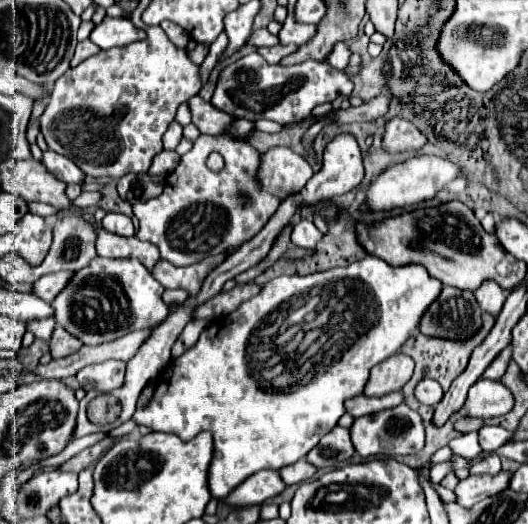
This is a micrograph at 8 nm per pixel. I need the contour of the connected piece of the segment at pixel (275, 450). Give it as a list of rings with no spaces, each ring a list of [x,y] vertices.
[[[368,255],[366,259],[350,263],[348,267],[334,267],[334,269],[328,269],[328,271],[322,271],[322,273],[312,273],[312,275],[304,275],[304,277],[288,277],[288,275],[276,277],[276,279],[268,281],[258,295],[240,303],[240,307],[236,311],[222,317],[220,321],[214,319],[200,333],[194,347],[190,347],[178,359],[172,359],[170,365],[164,369],[164,373],[158,377],[152,399],[148,401],[148,405],[144,409],[138,409],[134,413],[134,419],[136,419],[138,425],[146,425],[152,431],[166,431],[166,433],[174,433],[178,437],[196,437],[201,431],[210,431],[212,437],[214,437],[214,455],[212,455],[212,461],[210,461],[210,467],[208,467],[208,487],[210,487],[212,497],[222,499],[236,485],[240,485],[246,477],[254,475],[256,471],[270,469],[270,467],[292,465],[298,459],[302,459],[312,447],[316,447],[318,441],[332,427],[336,427],[338,419],[344,415],[344,411],[346,411],[344,409],[344,399],[360,395],[364,391],[366,383],[368,383],[370,369],[400,351],[400,347],[420,327],[420,321],[422,321],[424,313],[438,299],[438,295],[442,293],[442,287],[444,285],[438,279],[432,279],[422,265],[392,267],[386,261],[382,261],[378,257],[372,257],[372,255]]]

